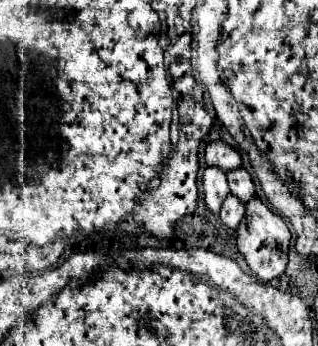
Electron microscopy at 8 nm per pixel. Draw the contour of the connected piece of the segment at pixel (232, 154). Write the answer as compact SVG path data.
M212 141L212 143L208 143L204 159L206 159L208 167L220 167L220 171L224 171L224 173L242 167L242 159L240 159L238 149L230 147L224 141Z

